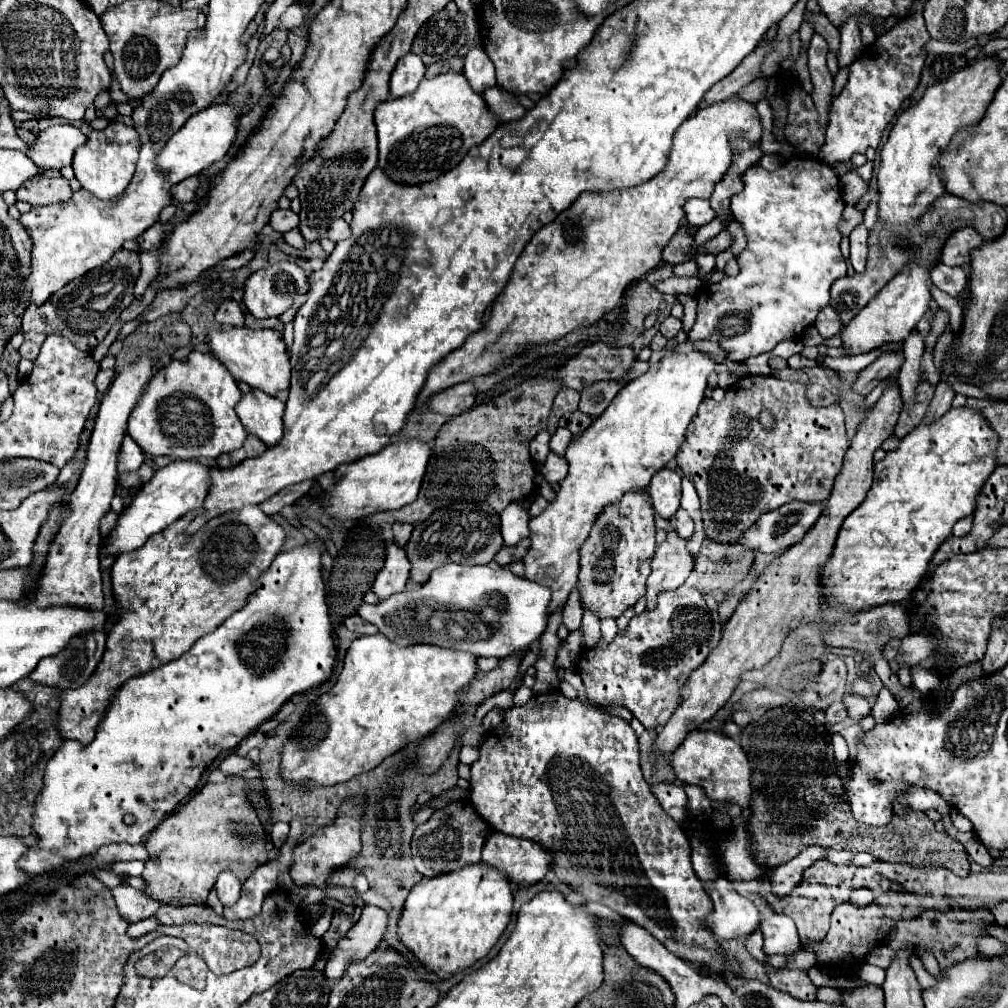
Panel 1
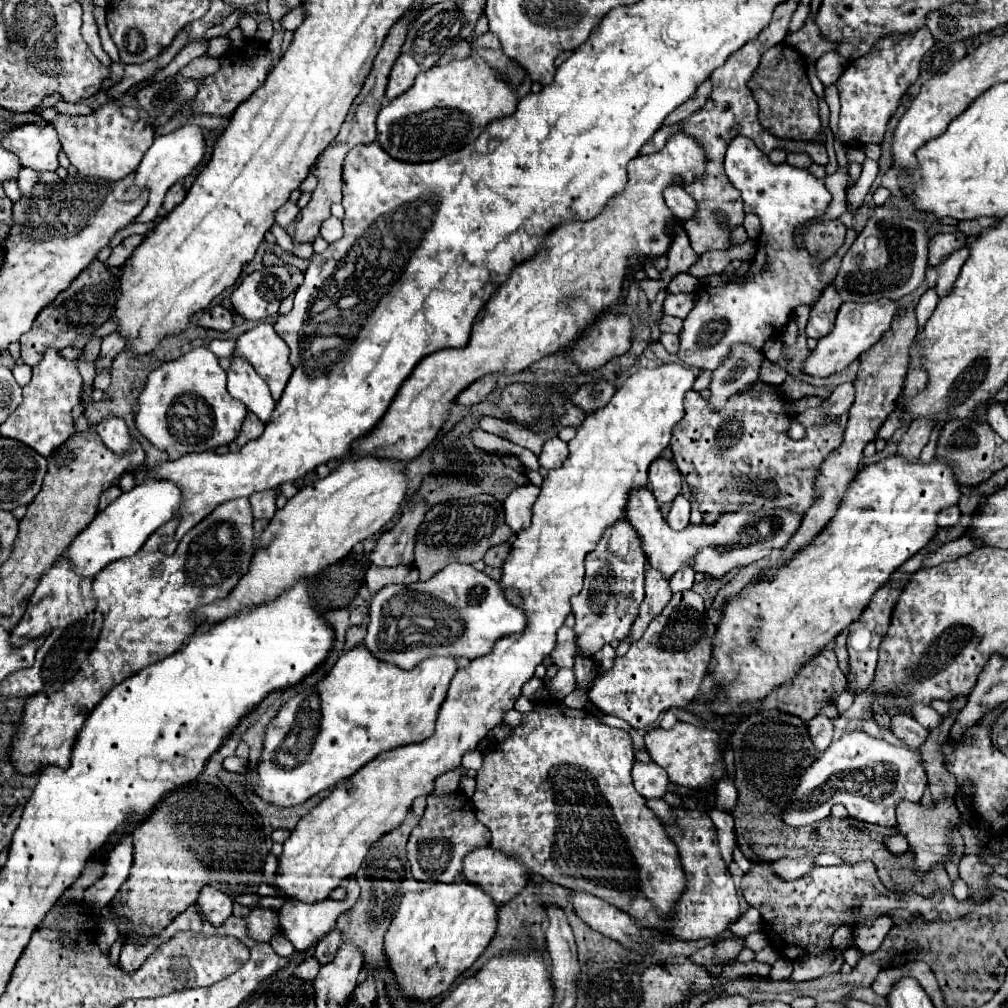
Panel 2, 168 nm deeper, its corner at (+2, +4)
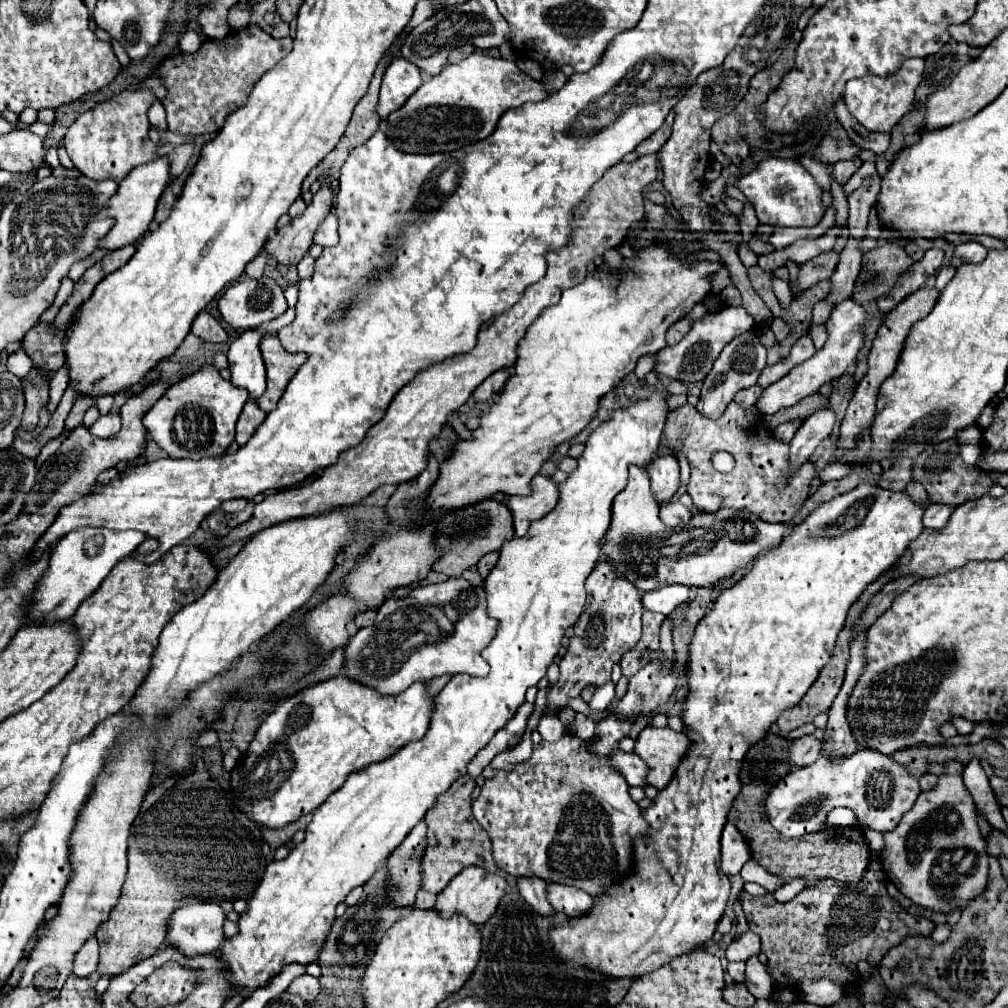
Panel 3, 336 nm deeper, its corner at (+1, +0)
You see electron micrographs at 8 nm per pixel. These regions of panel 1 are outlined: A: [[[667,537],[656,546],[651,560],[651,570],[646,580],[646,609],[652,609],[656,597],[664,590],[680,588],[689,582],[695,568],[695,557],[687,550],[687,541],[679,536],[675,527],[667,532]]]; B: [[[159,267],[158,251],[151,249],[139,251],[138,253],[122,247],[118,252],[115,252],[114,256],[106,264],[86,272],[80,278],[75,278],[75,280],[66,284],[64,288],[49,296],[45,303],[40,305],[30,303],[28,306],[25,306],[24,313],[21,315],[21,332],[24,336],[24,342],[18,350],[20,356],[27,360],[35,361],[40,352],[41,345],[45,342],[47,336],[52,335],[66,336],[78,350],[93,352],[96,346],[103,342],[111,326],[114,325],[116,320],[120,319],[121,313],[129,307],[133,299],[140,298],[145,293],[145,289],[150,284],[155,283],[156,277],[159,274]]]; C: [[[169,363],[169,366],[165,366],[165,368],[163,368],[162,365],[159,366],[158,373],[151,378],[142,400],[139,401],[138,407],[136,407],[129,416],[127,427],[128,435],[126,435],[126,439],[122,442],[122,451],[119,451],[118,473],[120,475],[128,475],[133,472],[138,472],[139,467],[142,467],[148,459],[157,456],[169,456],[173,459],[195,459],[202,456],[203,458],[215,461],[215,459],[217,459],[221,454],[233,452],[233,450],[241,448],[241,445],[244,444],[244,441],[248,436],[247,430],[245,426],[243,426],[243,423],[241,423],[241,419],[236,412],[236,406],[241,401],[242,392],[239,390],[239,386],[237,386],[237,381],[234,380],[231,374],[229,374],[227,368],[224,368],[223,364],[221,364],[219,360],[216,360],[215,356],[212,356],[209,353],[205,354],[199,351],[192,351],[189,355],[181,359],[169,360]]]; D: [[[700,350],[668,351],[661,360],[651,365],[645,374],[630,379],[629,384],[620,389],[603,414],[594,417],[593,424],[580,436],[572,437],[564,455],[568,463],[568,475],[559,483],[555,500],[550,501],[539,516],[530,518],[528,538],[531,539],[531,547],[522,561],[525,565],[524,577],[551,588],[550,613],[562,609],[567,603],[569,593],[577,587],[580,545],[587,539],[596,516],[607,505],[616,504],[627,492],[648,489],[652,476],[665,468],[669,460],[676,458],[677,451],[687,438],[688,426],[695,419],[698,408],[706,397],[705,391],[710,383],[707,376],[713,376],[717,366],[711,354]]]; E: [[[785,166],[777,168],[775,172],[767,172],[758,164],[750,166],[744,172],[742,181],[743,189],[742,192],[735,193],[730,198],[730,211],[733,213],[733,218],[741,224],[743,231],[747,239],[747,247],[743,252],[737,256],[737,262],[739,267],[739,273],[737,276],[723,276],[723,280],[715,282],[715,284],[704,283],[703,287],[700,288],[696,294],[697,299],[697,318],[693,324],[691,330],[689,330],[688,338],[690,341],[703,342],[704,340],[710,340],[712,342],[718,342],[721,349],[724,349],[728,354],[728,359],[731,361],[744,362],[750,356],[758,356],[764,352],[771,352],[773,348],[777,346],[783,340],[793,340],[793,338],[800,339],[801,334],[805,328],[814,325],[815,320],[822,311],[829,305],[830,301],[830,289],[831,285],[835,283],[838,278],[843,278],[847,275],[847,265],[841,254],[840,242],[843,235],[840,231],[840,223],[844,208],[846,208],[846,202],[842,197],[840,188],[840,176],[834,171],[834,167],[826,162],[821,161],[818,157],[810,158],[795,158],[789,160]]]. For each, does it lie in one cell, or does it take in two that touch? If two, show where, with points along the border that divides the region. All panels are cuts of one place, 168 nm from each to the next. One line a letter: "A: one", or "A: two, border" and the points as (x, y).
A: one
B: two, border (138, 253), (140, 273), (133, 289), (134, 297)
C: two, border (127, 435), (137, 444), (147, 459)
D: one
E: one

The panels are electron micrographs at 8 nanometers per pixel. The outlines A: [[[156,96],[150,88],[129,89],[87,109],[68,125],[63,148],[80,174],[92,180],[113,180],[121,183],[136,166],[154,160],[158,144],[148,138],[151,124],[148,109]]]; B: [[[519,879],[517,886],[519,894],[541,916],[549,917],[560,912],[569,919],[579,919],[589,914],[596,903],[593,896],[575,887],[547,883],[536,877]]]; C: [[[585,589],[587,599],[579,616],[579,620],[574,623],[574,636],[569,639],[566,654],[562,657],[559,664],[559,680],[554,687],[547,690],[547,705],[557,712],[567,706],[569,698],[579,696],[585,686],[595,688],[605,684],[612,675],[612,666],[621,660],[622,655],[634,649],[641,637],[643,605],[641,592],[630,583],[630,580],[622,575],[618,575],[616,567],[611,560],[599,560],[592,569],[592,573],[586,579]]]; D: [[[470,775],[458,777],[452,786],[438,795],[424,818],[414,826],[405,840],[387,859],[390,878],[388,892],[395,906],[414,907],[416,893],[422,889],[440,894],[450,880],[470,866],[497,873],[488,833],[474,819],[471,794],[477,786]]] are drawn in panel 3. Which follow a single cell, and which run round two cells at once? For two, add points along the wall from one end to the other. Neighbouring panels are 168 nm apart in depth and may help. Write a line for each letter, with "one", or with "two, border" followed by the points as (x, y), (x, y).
A: one
B: two, border (547, 883), (547, 900), (556, 911)
C: one
D: two, border (423, 819), (426, 825), (426, 835), (425, 845), (419, 859), (421, 887)

